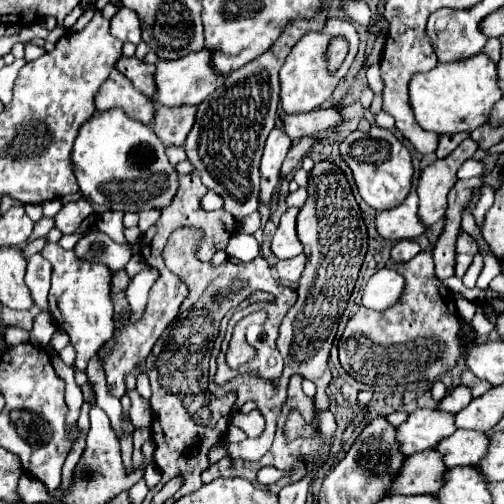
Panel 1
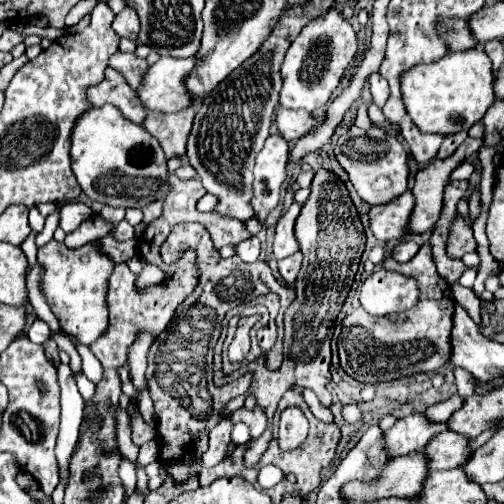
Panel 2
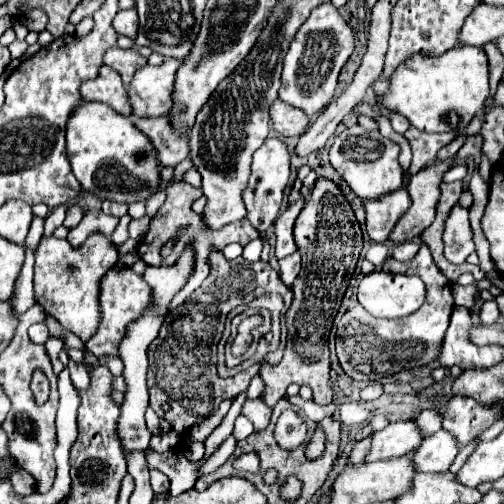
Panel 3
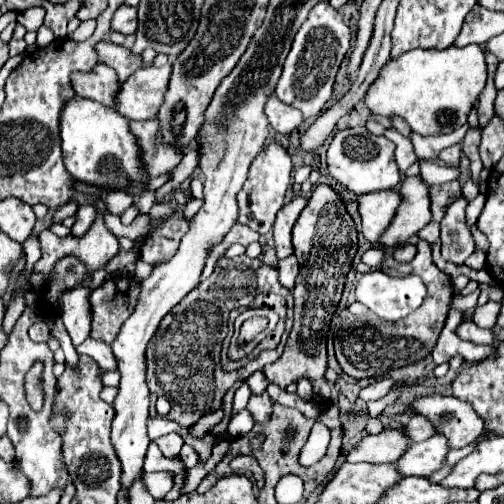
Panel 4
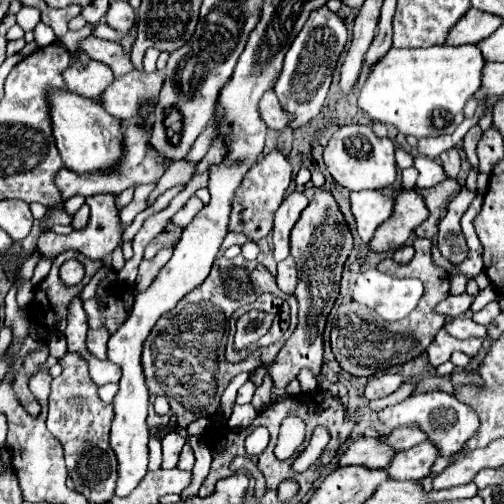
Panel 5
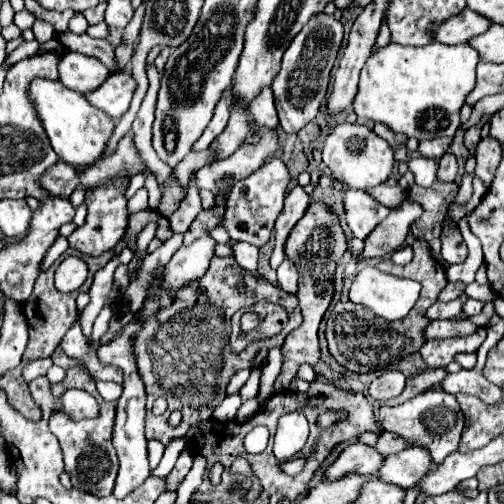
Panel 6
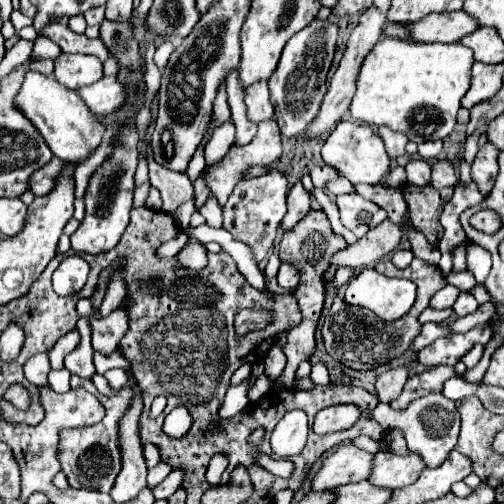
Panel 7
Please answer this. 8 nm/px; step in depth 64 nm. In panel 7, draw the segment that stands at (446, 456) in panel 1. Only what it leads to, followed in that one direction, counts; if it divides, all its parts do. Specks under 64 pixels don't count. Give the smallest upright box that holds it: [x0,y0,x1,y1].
[368,452,424,490]

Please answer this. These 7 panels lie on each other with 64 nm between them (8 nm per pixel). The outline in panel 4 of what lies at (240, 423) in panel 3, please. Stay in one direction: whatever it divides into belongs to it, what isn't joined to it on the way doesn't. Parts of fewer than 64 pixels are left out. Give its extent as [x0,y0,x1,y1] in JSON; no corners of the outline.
[228,408,254,438]

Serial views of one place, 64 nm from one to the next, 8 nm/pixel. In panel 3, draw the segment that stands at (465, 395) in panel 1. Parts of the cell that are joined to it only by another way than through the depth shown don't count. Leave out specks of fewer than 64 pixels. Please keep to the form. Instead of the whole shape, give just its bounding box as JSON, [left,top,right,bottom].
[414,410,442,436]

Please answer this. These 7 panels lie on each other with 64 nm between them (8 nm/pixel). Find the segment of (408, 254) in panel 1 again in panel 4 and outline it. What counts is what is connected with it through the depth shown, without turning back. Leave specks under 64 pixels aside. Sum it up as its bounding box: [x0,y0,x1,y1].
[394,242,416,262]

